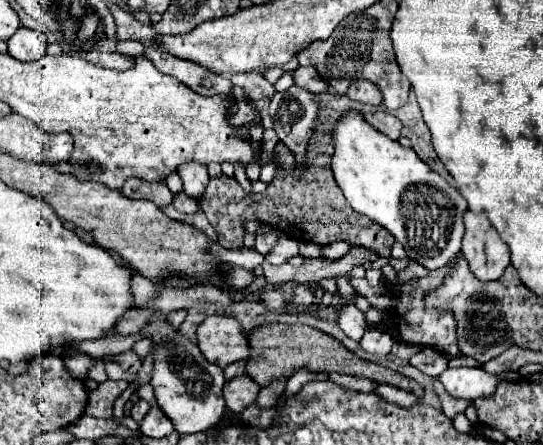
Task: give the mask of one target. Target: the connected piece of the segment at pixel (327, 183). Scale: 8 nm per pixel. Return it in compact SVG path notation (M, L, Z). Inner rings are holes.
M323 109L317 115L317 129L313 131L311 139L309 139L309 147L305 153L305 169L297 171L295 169L285 169L281 165L277 165L277 177L273 183L267 185L267 189L257 195L257 193L247 193L243 191L243 187L237 183L237 179L221 175L221 177L213 177L209 179L209 185L205 189L205 195L201 195L199 207L203 209L203 213L207 215L209 223L215 227L217 231L217 243L225 249L243 249L243 237L245 237L245 221L261 221L267 223L275 229L281 229L287 237L295 239L295 241L311 241L317 245L329 245L335 241L349 241L351 245L365 245L373 251L377 251L381 257L391 257L391 247L393 247L393 235L389 231L385 231L385 227L373 223L371 219L365 219L363 215L359 215L357 211L353 211L347 203L347 199L341 195L341 189L337 187L333 173L329 171L329 163L331 163L331 155L333 155L333 145L329 143L329 131L333 129L333 123L337 121L339 113L333 109Z

